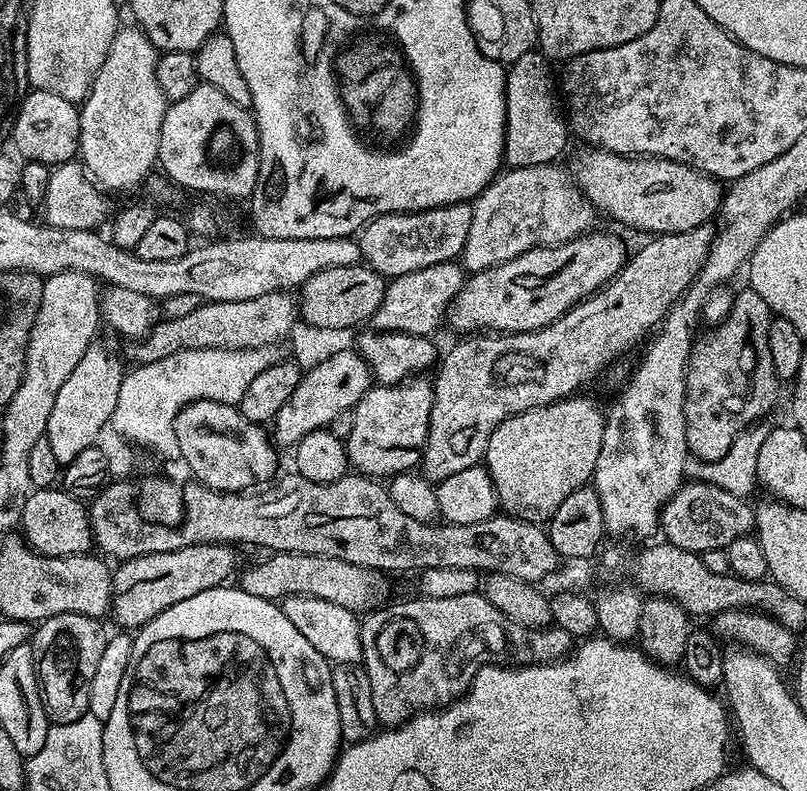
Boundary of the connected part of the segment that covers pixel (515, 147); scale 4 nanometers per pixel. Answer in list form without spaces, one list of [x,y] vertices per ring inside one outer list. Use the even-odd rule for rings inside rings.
[[[533,50],[522,54],[522,58],[511,61],[507,65],[504,78],[506,94],[506,122],[504,123],[504,158],[508,168],[525,168],[526,166],[542,166],[559,161],[564,147],[570,141],[570,129],[565,113],[562,111],[562,100],[558,88],[552,85],[550,61],[543,52]]]

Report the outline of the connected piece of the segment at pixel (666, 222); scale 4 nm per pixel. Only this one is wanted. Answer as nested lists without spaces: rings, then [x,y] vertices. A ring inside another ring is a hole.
[[[603,148],[580,152],[570,167],[570,176],[581,194],[601,217],[609,216],[628,228],[647,234],[694,230],[719,213],[722,184],[689,164],[659,160],[657,156],[619,156]]]

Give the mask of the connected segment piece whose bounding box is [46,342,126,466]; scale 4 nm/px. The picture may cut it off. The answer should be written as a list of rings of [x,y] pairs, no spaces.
[[[92,343],[86,354],[82,354],[82,362],[78,362],[78,366],[74,366],[74,371],[70,373],[70,378],[62,382],[62,390],[58,390],[58,398],[54,398],[54,410],[50,410],[46,439],[62,466],[74,462],[74,458],[78,458],[82,450],[93,447],[99,441],[96,439],[99,438],[100,431],[109,427],[114,406],[118,406],[118,392],[124,381],[126,368],[125,365],[120,365],[119,358],[106,345],[100,343]]]

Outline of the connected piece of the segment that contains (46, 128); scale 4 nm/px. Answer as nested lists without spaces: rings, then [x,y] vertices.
[[[29,91],[19,101],[20,109],[14,113],[11,141],[24,155],[25,161],[55,166],[77,159],[80,151],[80,110],[73,101],[58,98],[58,94]]]

